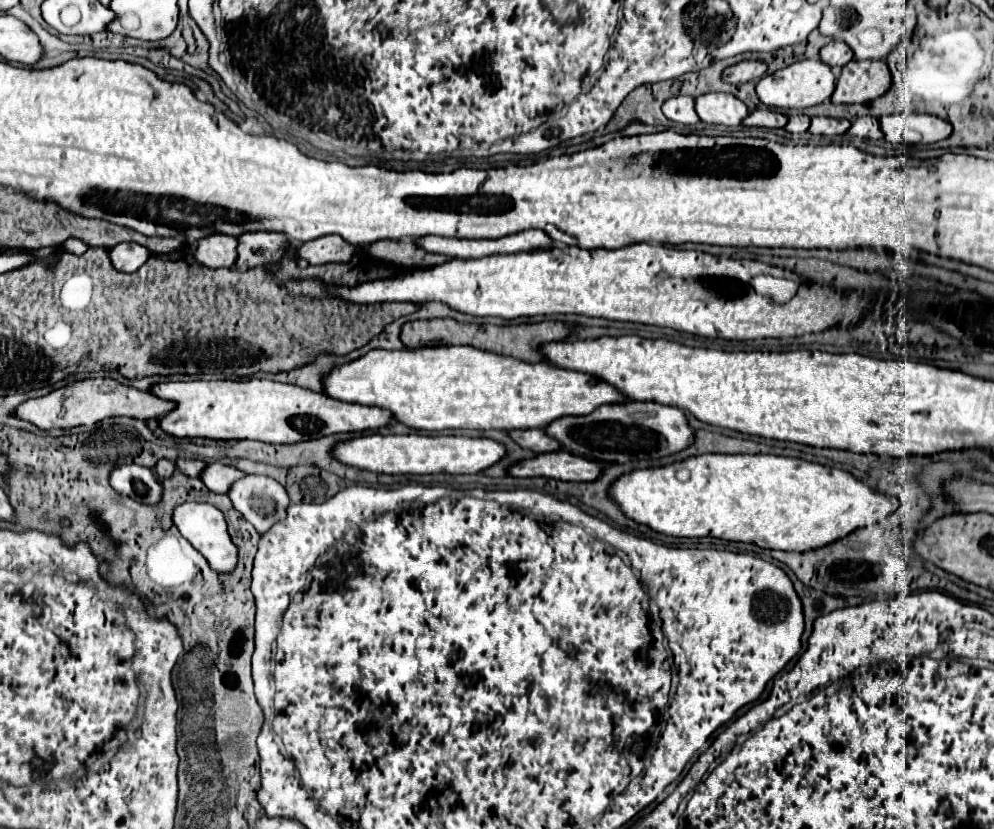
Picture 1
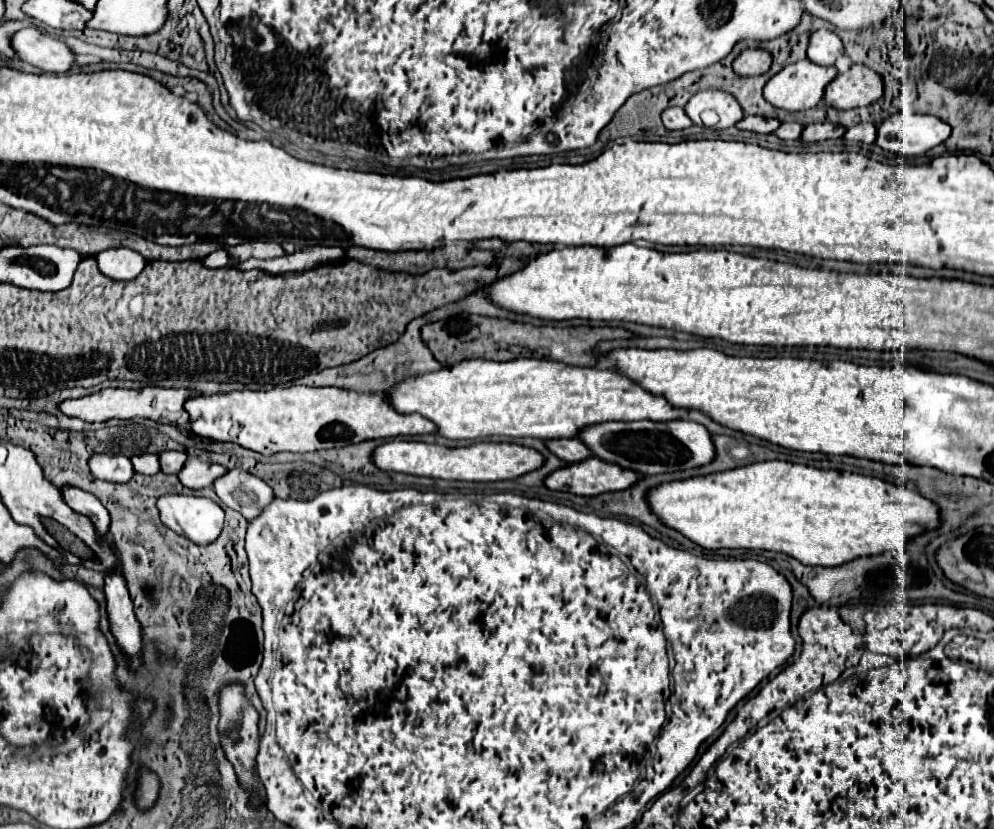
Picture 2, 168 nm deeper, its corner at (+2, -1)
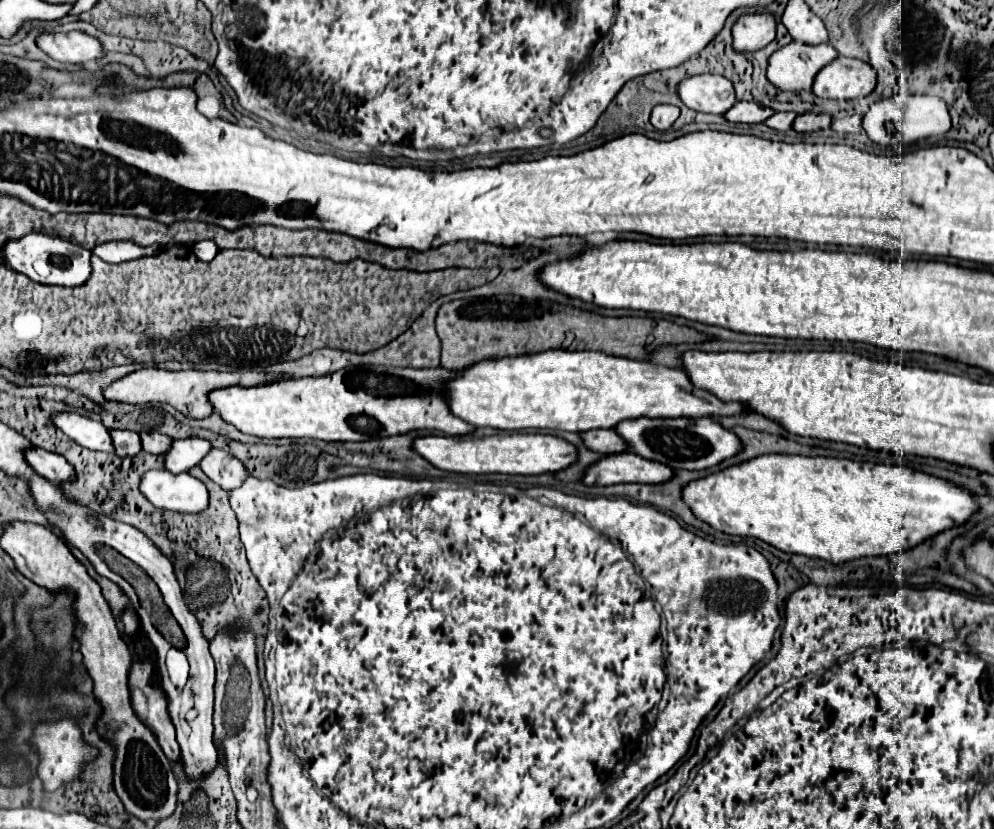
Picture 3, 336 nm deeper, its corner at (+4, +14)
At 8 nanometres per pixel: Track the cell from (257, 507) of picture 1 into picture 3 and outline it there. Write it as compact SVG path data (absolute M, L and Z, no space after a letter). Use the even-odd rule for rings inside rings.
M212 448L204 456L204 460L200 462L200 468L212 482L216 482L220 488L228 492L244 484L244 480L250 476L248 468L240 460L236 460L236 456L224 450L216 450L216 448Z

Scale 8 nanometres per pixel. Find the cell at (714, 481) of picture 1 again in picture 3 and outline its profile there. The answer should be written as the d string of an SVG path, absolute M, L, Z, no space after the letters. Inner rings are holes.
M792 454L756 456L748 462L734 464L700 480L692 480L682 488L682 498L698 520L706 522L718 532L760 538L784 552L804 554L832 564L862 556L886 556L910 550L934 534L966 522L968 516L978 508L970 492L948 480L916 472L908 466Z

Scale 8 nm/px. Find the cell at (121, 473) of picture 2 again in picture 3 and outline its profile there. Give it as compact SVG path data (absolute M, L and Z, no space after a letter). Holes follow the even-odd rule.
M56 414L54 424L76 444L88 448L88 450L98 450L98 452L108 452L114 454L114 444L110 438L110 432L96 420L84 418L80 414Z

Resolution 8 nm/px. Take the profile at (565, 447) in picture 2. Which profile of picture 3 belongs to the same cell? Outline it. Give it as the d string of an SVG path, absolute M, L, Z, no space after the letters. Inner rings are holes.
M592 430L592 432L580 432L580 438L586 448L598 452L598 454L618 454L626 450L624 440L614 430Z

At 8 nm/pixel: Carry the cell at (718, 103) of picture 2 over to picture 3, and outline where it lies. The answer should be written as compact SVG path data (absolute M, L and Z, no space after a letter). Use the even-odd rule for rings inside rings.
M716 74L686 78L678 86L678 94L688 108L710 114L726 114L738 102L732 82Z

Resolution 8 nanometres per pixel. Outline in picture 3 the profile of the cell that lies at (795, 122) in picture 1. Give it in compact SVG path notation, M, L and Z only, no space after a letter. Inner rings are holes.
M776 112L764 124L770 126L770 128L774 128L774 130L782 130L784 132L784 130L788 130L792 126L792 122L794 122L796 116L798 116L796 112Z

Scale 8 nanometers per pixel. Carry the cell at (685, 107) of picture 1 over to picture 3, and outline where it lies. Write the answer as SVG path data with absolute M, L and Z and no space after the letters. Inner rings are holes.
M658 104L654 110L652 110L652 126L658 128L658 130L668 130L676 118L680 116L680 108L678 106L672 106L672 104Z

